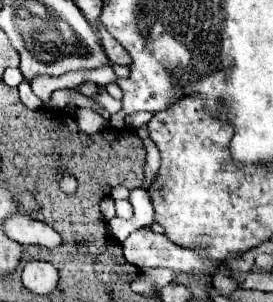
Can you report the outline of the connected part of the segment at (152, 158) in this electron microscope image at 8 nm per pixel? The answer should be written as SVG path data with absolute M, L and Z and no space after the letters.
M144 126L144 128L138 128L138 134L144 138L144 142L146 142L146 152L148 152L148 154L146 154L146 164L144 164L144 174L146 174L146 178L144 178L144 184L142 184L142 188L148 190L150 184L154 182L156 174L158 174L158 168L160 168L160 152L158 152L158 148L154 146L154 142L150 140L146 126Z

